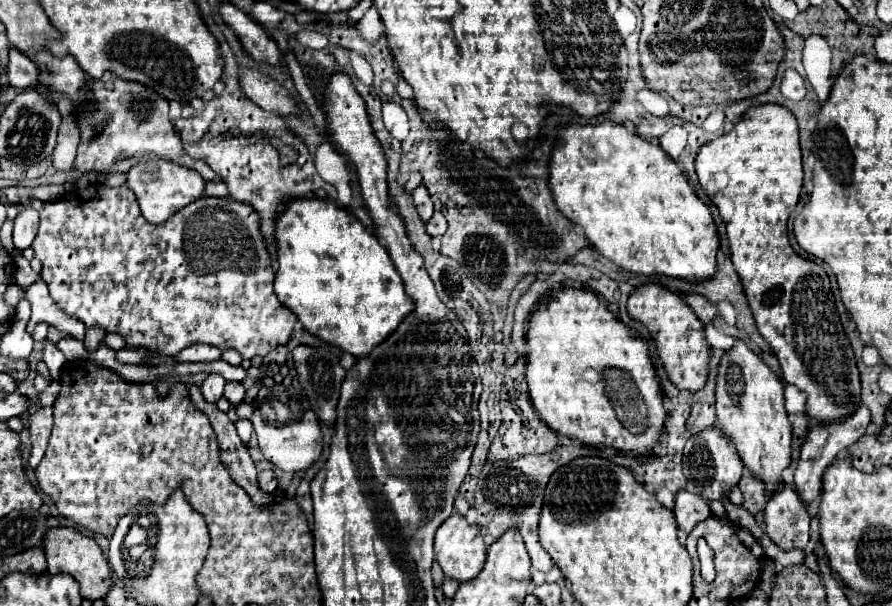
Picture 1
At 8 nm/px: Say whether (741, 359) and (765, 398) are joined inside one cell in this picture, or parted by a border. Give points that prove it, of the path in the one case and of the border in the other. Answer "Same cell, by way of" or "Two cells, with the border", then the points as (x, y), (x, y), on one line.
Same cell, by way of (760, 373)

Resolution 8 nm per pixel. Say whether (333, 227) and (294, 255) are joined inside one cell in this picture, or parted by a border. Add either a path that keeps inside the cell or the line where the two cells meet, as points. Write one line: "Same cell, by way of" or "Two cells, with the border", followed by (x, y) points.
Same cell, by way of (314, 240)

